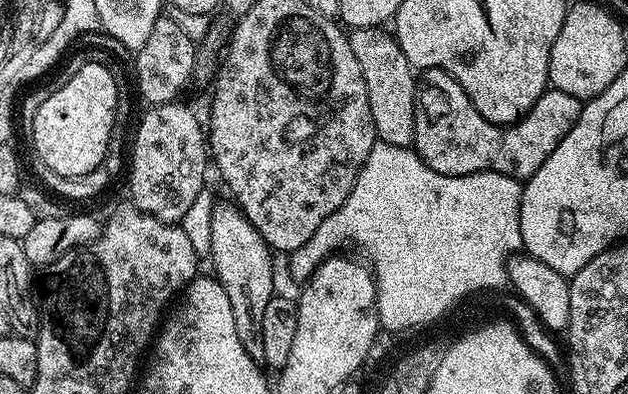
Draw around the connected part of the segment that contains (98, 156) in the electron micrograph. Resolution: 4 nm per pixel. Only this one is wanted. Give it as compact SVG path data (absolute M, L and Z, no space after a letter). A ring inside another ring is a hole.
M89 61L81 65L50 97L41 101L33 113L33 149L36 160L51 167L55 174L67 177L87 175L103 165L109 140L113 137L113 120L117 117L117 77L105 65Z

